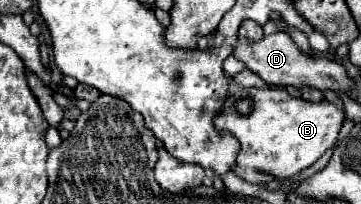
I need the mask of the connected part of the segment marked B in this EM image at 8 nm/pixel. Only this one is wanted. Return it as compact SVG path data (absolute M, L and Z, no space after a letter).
M249 88L239 94L233 92L221 114L213 120L217 130L227 130L241 142L235 174L261 186L269 176L289 178L313 166L329 148L335 146L343 122L345 110L337 108L333 102L295 98L285 88Z

